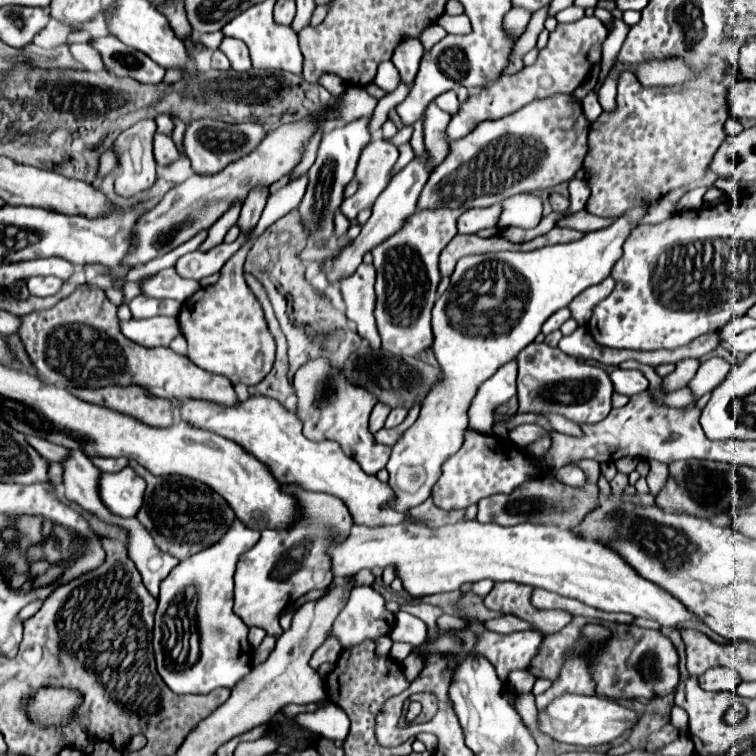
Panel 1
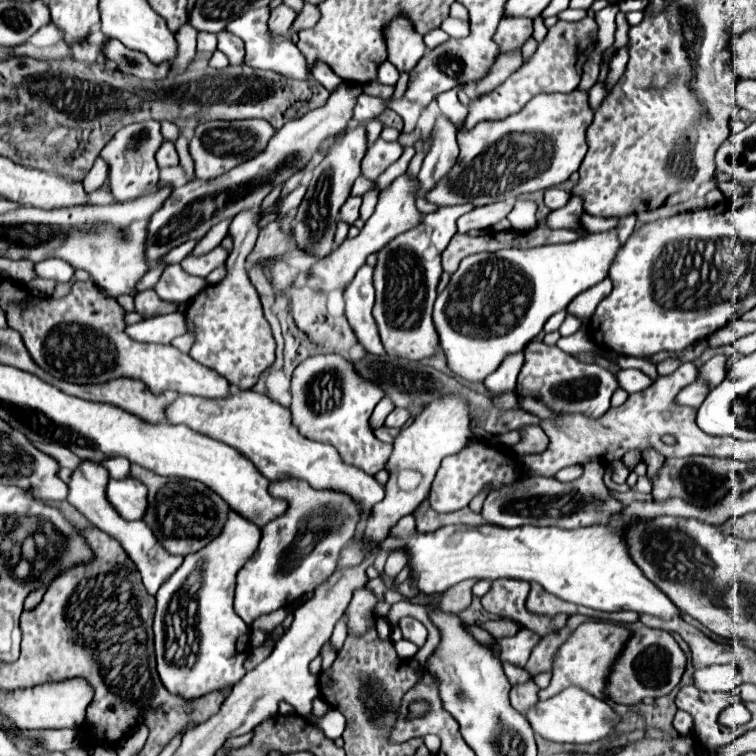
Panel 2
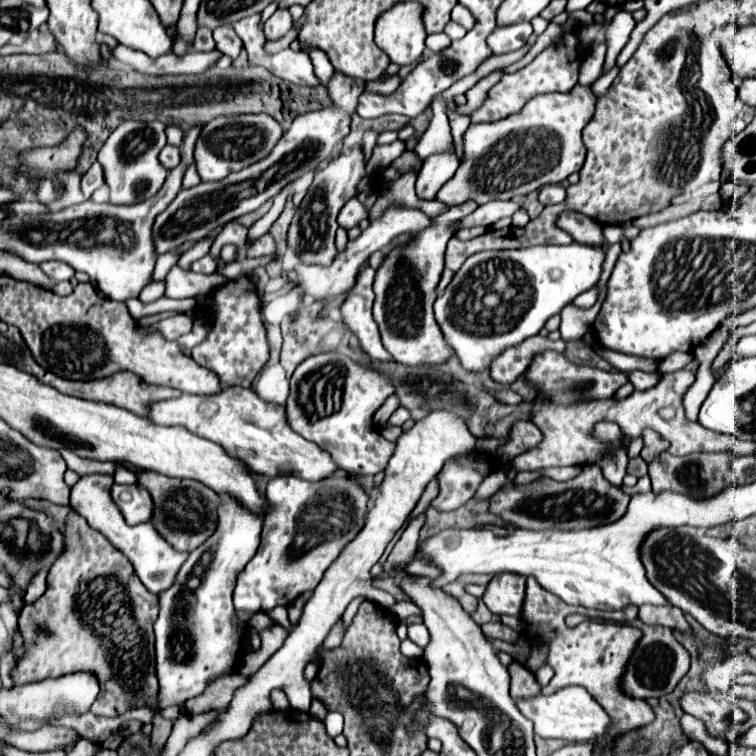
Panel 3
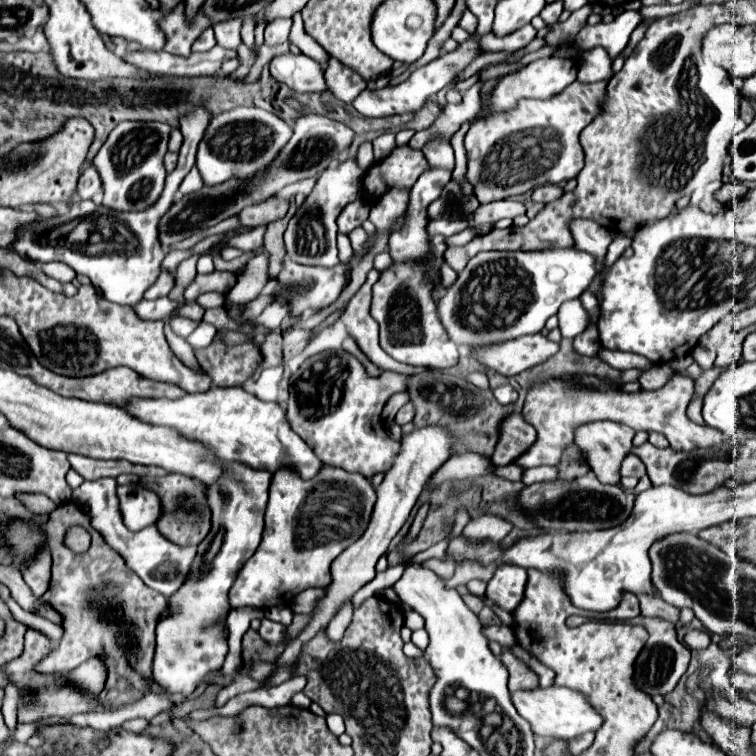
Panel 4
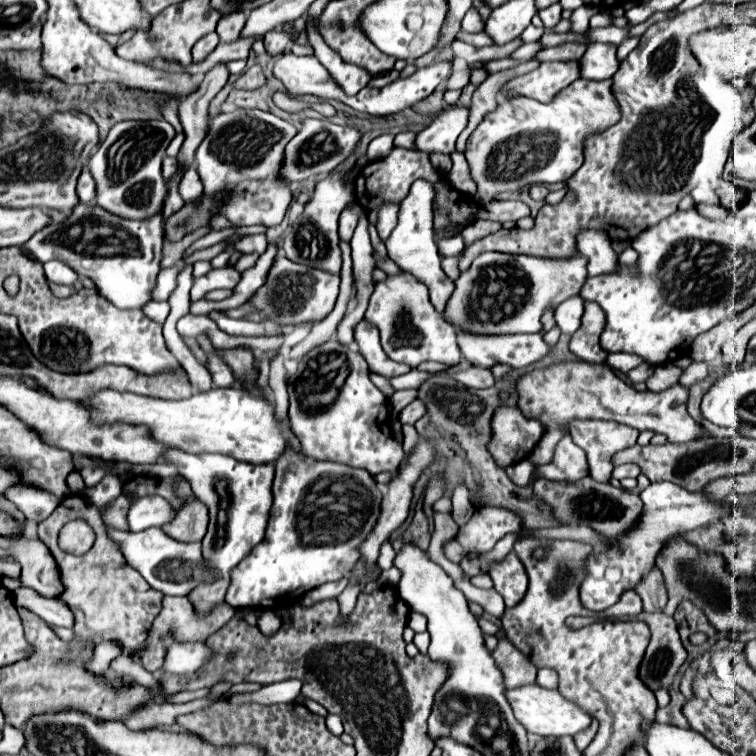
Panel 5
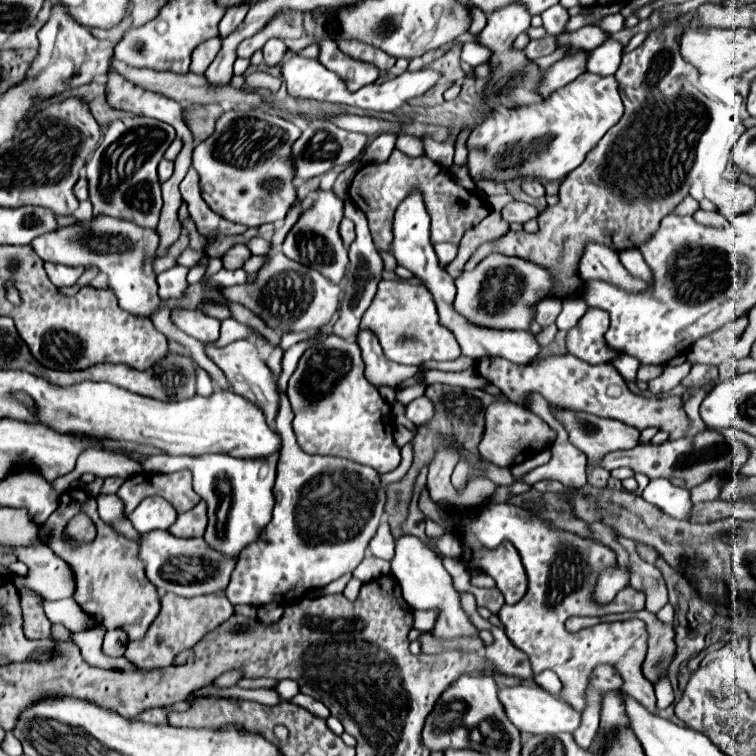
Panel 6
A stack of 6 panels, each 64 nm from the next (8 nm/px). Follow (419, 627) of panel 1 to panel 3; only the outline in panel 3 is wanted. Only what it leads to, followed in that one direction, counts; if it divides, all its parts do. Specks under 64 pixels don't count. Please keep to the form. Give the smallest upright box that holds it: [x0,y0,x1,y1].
[408,624,428,648]

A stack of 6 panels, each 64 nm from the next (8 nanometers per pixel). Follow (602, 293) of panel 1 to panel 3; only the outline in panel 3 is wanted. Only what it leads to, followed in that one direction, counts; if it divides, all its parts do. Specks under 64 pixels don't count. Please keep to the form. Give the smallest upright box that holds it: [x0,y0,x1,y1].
[574,288,598,308]

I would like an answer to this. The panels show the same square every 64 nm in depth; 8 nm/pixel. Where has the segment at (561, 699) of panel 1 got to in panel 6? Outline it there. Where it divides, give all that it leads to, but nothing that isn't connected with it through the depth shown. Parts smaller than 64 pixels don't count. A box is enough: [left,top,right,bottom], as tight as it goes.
[498,686,580,734]

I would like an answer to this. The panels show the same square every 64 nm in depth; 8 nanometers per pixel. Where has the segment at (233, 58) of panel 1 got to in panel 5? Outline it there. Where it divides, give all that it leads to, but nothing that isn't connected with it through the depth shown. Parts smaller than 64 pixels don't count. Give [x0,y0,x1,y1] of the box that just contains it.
[216,12,246,42]

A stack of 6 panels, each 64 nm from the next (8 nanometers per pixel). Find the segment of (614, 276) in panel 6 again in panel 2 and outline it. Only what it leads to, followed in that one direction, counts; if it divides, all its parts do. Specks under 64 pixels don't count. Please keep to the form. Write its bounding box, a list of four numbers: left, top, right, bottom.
[548,196,584,236]

